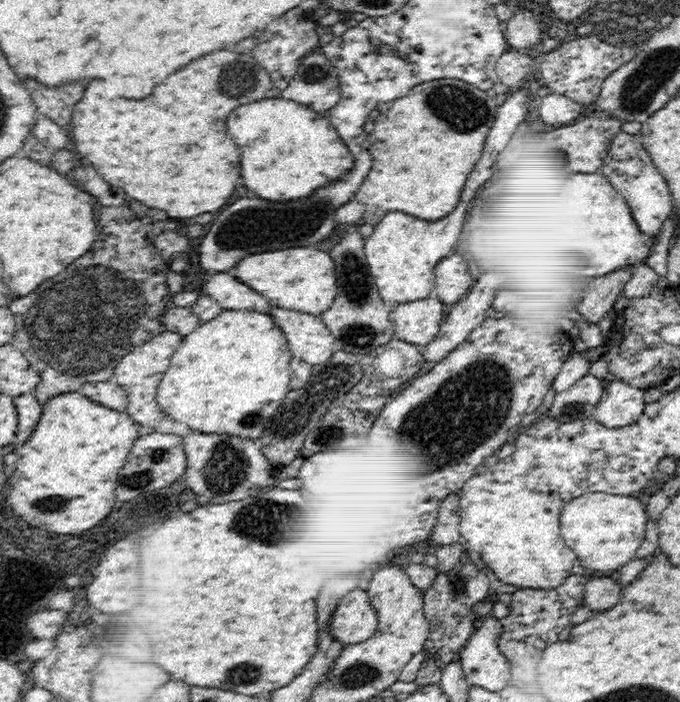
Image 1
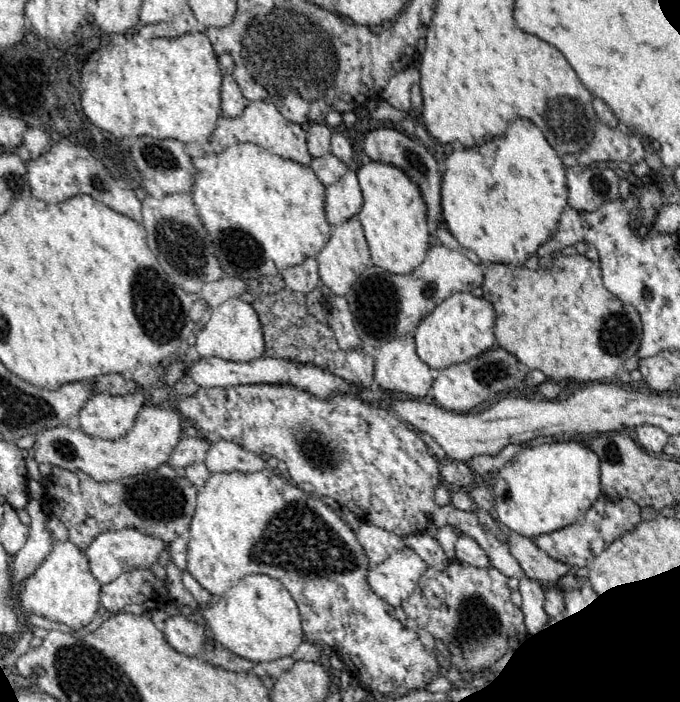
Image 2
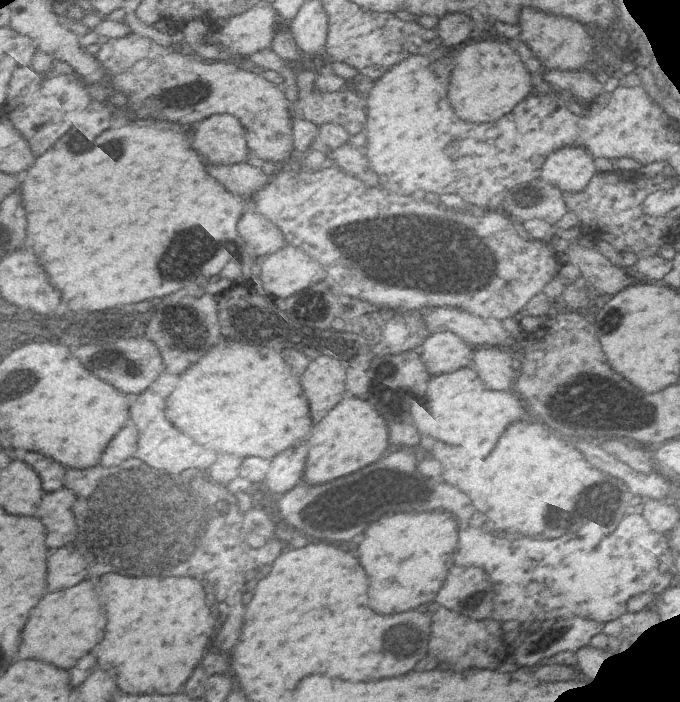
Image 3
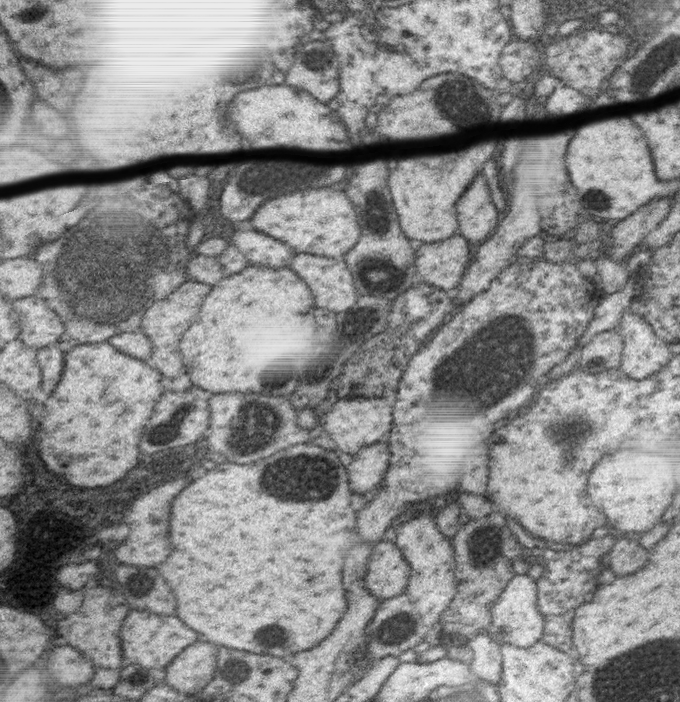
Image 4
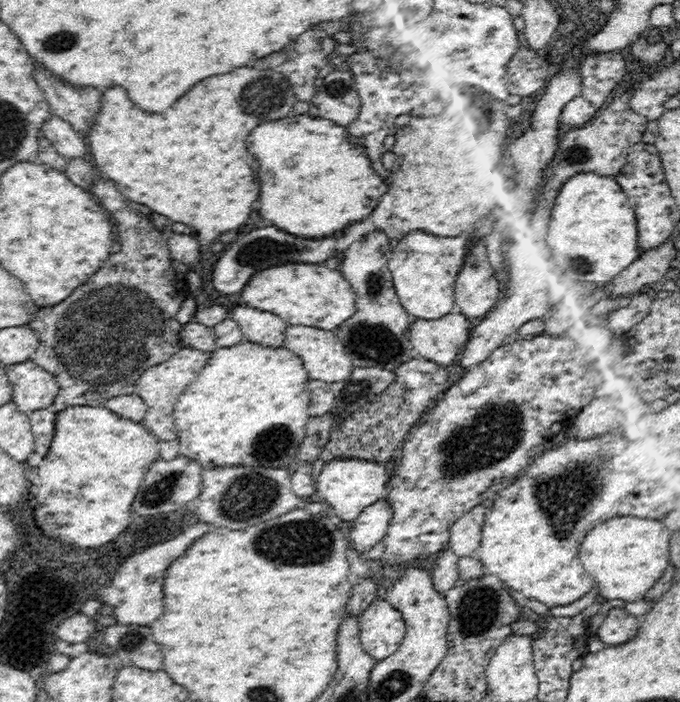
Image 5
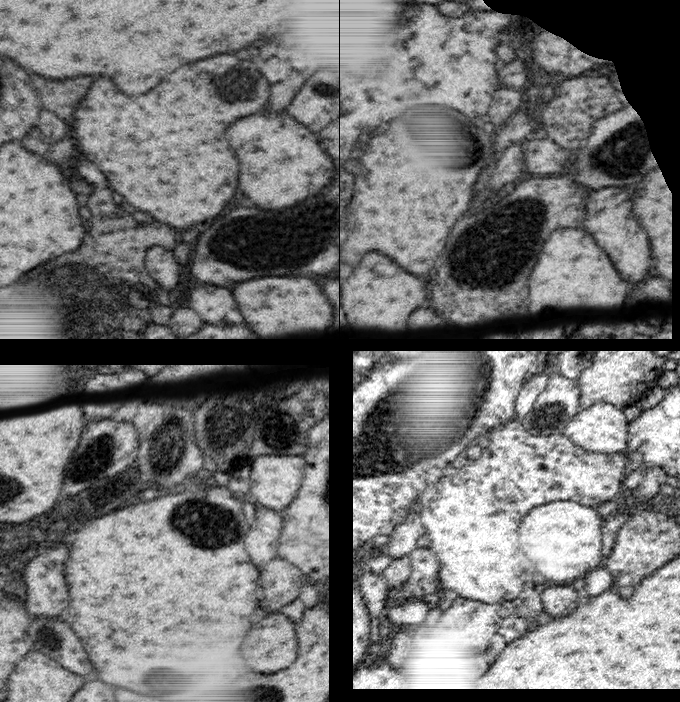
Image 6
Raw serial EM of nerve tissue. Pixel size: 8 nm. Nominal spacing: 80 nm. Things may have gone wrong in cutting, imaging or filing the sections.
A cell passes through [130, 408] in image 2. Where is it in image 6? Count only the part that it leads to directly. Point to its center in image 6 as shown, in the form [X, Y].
[271, 647]

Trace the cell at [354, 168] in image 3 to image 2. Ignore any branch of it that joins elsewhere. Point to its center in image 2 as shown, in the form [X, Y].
[224, 457]

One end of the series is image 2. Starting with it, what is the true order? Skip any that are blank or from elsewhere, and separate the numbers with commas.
2, 5, 4, 1, 3, 6

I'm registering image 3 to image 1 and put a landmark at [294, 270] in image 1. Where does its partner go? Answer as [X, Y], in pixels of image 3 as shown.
[348, 451]

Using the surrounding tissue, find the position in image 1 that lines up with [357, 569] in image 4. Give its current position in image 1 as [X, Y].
[329, 609]

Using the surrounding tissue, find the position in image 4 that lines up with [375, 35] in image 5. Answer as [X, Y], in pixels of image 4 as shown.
[350, 2]

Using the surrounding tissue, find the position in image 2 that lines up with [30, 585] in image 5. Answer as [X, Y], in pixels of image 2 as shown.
[26, 70]

